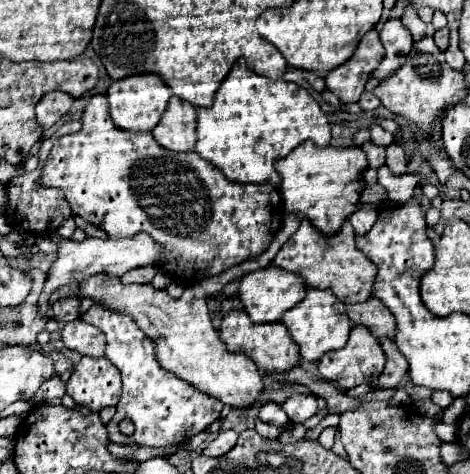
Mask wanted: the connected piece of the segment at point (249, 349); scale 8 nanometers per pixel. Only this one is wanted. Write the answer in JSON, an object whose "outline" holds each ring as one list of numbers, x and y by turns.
{"outline":[[232,308,228,314,222,316,218,332,220,332,220,340,228,346,228,350,242,352,258,368,262,368,262,370,266,370,270,374,288,372,292,366,298,364,298,358,300,358,298,346,292,342,292,336,288,334,288,328,282,322,256,324,256,322,250,322,250,318,248,318,248,314,244,310]]}

